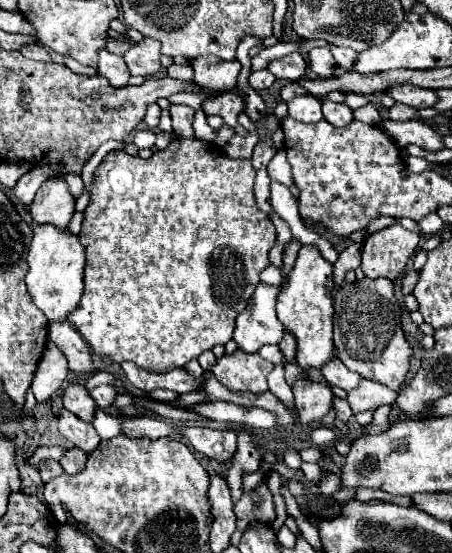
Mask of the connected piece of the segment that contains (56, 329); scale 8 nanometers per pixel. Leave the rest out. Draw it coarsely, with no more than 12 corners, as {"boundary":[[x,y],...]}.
{"boundary":[[69,321],[49,323],[49,341],[71,371],[93,369],[91,349]]}

